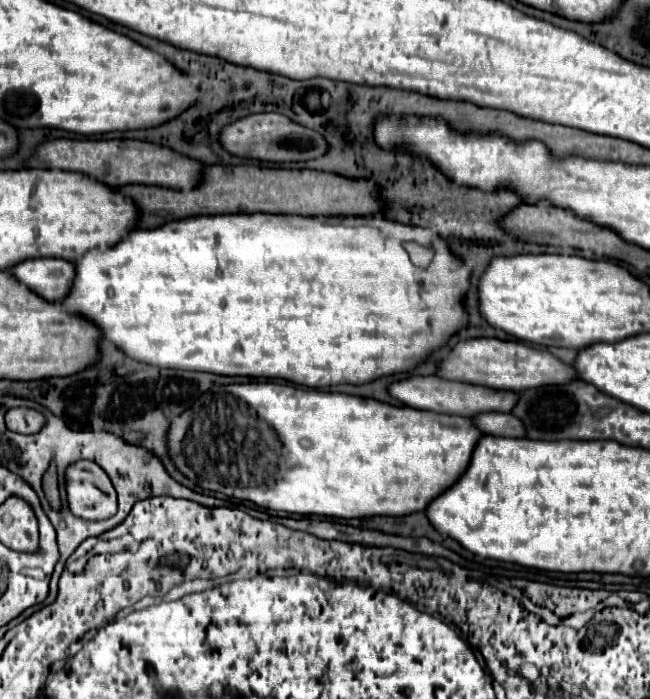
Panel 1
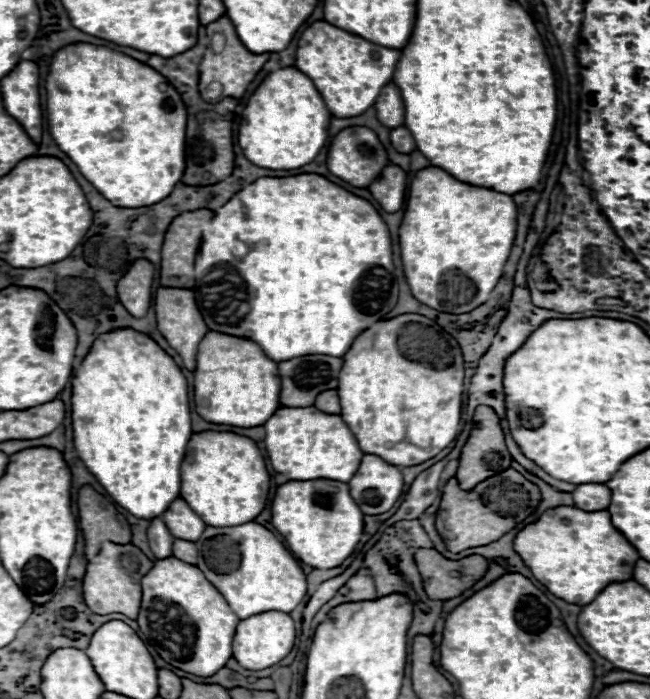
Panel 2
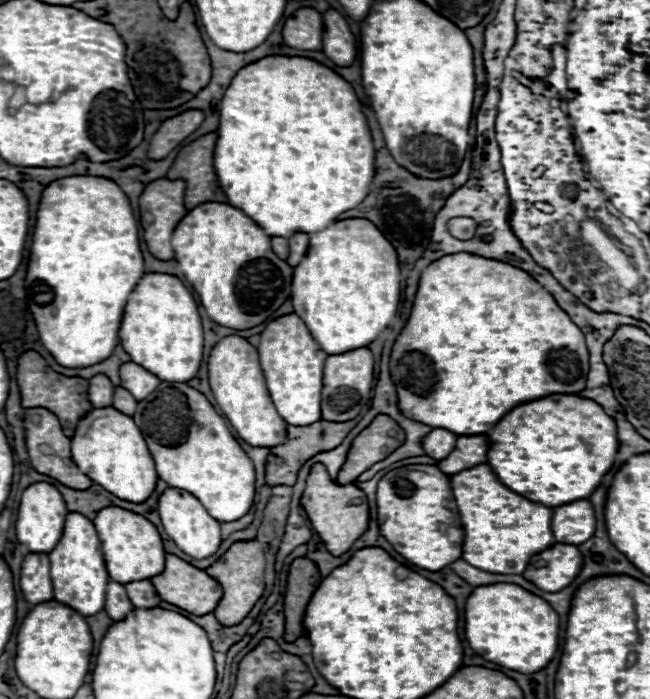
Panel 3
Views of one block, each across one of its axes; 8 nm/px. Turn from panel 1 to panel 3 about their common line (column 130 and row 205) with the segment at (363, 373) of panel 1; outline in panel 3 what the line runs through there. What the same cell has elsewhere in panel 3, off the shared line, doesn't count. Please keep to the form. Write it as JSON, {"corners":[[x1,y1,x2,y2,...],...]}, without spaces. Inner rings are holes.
{"corners":[[266,56,238,72,234,80,230,82,230,88,226,90,226,96,222,98,220,106,220,126,218,126,218,142,214,150,214,169,220,188,228,196,228,204,234,208,240,208,246,216,250,216,268,236,282,236,290,238,296,232,312,234,316,230,326,228,330,222,334,222,342,212,356,208,366,196,370,180,374,178,374,144,372,136,366,124,366,116,362,114,362,104,354,92,354,88,340,78,330,68,302,56]]}

